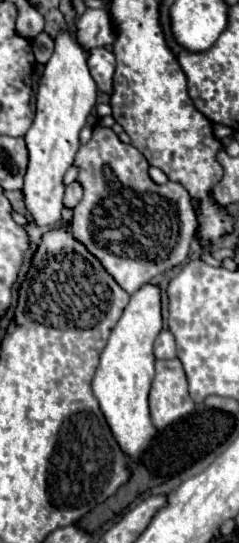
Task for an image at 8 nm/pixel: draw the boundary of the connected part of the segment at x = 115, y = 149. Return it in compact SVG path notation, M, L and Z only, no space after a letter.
M98 121L92 125L92 139L76 153L74 167L78 167L76 181L82 185L84 197L74 209L70 233L104 265L104 269L126 293L132 295L150 279L162 275L164 271L180 265L186 259L190 243L194 241L194 229L198 221L184 185L176 181L156 185L148 175L146 157L134 145L122 143L110 127L102 127Z

